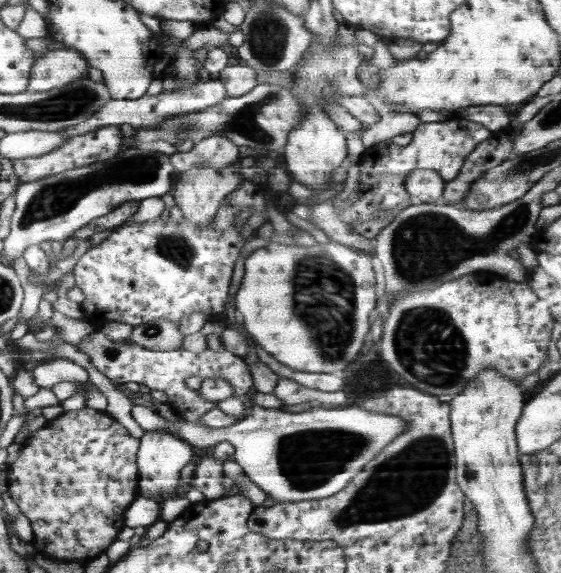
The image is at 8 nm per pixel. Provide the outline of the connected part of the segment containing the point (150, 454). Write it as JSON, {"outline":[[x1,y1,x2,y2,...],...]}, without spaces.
{"outline":[[164,430,145,431,141,438,140,452,137,454,137,466,141,471,141,496,163,499,172,495,178,482,181,482,181,472,192,460,192,446,182,442,174,435]]}

